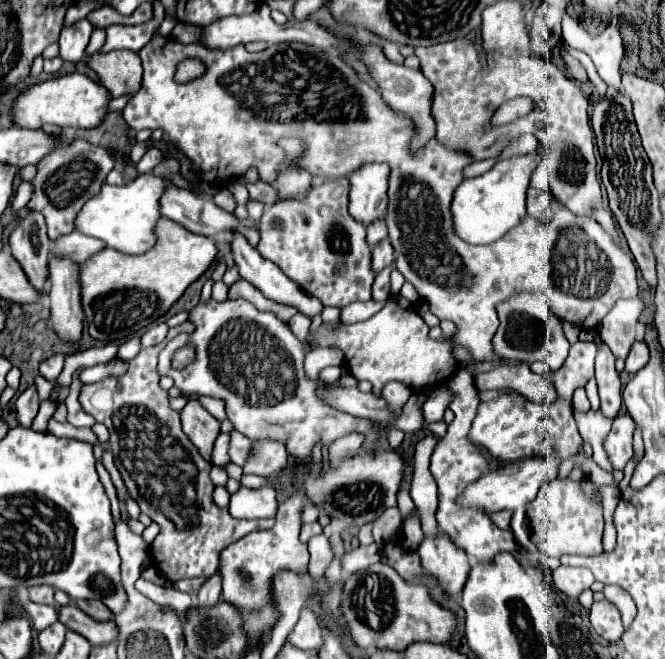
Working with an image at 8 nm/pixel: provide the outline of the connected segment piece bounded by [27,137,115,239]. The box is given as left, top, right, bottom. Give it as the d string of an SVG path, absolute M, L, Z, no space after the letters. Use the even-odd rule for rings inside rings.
M73 137L67 145L57 145L35 167L37 175L31 179L33 195L27 203L27 209L41 213L47 223L49 239L57 239L73 231L75 211L79 211L79 207L83 207L83 203L91 199L91 195L99 193L99 187L105 183L105 177L115 167L115 161L103 147L91 145L81 137Z

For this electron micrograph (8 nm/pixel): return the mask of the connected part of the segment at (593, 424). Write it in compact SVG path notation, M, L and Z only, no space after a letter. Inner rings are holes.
M575 411L575 421L581 437L585 437L585 441L589 441L593 447L595 463L603 469L611 469L611 461L603 451L603 435L607 435L607 431L611 429L611 419L603 417L601 411L589 411L589 413Z

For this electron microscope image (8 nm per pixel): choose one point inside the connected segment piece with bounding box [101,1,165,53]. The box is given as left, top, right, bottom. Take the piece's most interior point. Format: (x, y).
(133, 37)

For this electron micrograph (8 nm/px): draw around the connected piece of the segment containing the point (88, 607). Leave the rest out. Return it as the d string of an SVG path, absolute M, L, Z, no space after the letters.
M77 601L79 609L83 609L89 617L93 617L95 621L111 621L113 619L113 613L101 603L101 601Z

